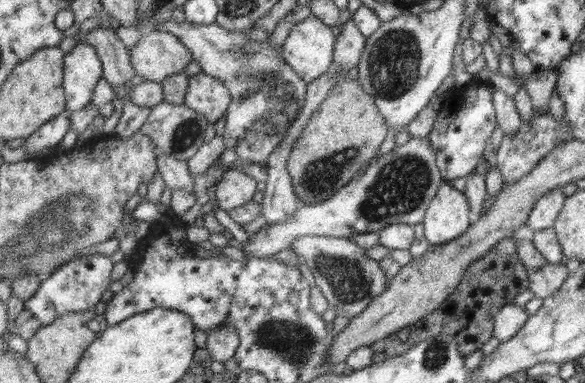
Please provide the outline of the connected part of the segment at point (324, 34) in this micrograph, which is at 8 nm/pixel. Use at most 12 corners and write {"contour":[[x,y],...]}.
{"contour":[[318,16],[294,26],[283,59],[308,84],[332,66],[338,32]]}

